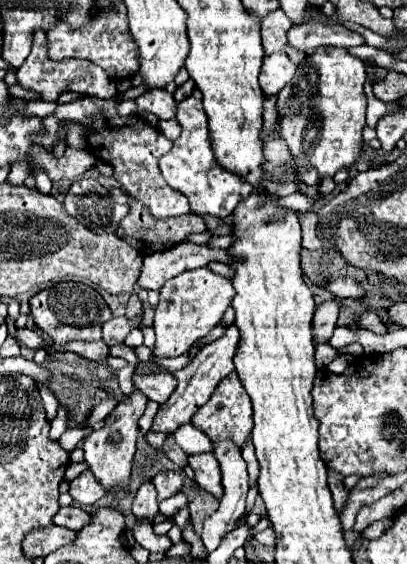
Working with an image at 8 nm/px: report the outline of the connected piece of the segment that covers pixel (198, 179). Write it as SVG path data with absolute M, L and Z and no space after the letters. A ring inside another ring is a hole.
M194 88L194 92L178 104L176 120L180 122L182 132L180 138L174 142L172 150L160 158L160 170L164 180L168 182L168 186L180 190L188 198L190 210L204 210L210 214L218 214L220 218L230 216L232 208L236 208L236 204L240 202L240 196L248 196L252 188L248 188L248 184L244 184L240 176L224 172L224 168L220 168L220 164L216 162L208 138L208 116L204 114L198 88Z

